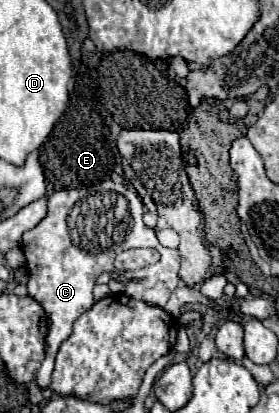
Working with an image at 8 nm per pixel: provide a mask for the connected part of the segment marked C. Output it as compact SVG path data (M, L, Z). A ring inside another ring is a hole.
M111 179L91 185L91 189L61 189L49 197L47 217L23 233L23 253L29 269L29 295L45 309L49 319L49 333L45 343L45 361L41 363L35 383L41 389L49 387L55 355L59 345L69 339L75 319L91 309L91 291L103 271L113 273L113 259L117 253L131 247L153 247L161 253L155 265L153 279L141 279L141 301L165 307L169 295L179 285L179 251L163 247L155 231L143 223L143 201L137 191L119 185ZM81 251L81 253L79 253Z

